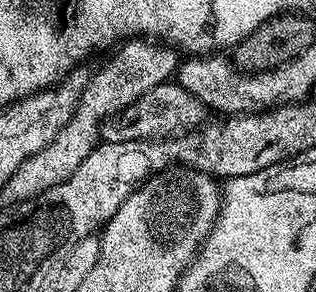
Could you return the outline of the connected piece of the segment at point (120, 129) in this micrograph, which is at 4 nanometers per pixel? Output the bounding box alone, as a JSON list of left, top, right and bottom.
[101,82,209,142]

